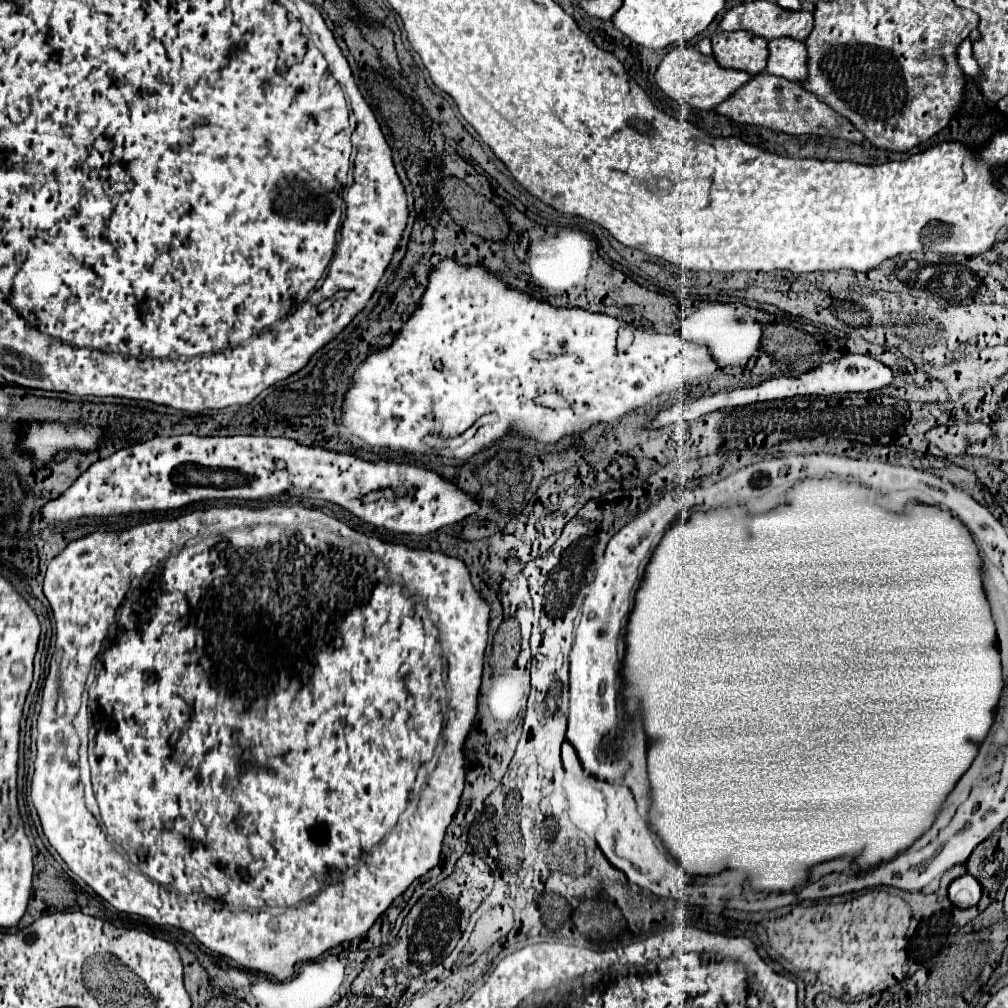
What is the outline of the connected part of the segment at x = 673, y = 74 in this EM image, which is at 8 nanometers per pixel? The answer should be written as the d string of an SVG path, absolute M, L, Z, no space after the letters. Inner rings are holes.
M678 47L678 49L670 51L660 61L660 65L654 73L654 81L664 91L664 95L668 95L670 99L674 99L682 105L690 105L694 109L712 109L716 105L720 105L736 89L740 89L740 85L744 85L750 79L752 79L752 75L748 75L744 71L722 69L720 65L716 65L716 59L712 55L702 55L696 47Z

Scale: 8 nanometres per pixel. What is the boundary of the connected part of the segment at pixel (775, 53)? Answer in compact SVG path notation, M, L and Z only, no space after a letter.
M782 37L768 43L768 67L766 73L784 77L794 83L804 83L808 79L808 51L800 41Z

